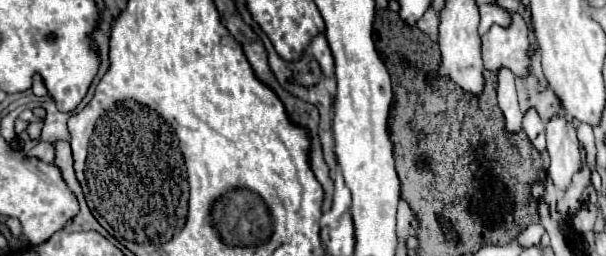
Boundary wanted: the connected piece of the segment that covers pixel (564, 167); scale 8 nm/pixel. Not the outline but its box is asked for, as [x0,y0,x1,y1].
[546,117,582,191]

